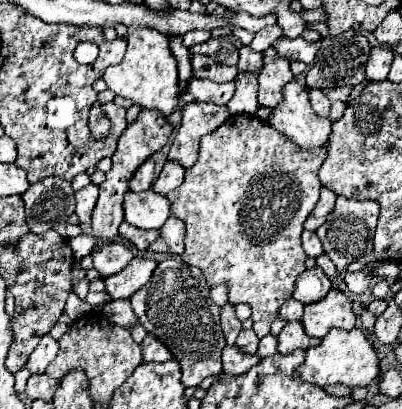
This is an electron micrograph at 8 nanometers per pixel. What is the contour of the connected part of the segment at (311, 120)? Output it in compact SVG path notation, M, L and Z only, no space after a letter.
M292 80L284 86L282 94L284 100L270 112L270 126L286 134L302 148L314 148L318 144L324 144L330 136L332 122L322 120L314 114L308 102L308 88Z

